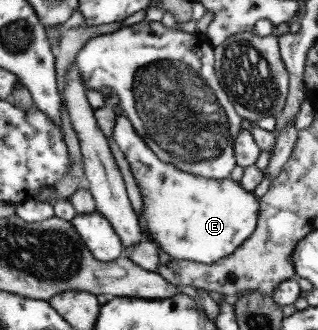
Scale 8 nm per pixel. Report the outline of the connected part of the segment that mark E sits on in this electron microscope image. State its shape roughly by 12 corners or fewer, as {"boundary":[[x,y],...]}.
{"boundary":[[123,113],[111,133],[170,259],[213,264],[254,231],[258,198],[163,163]]}

